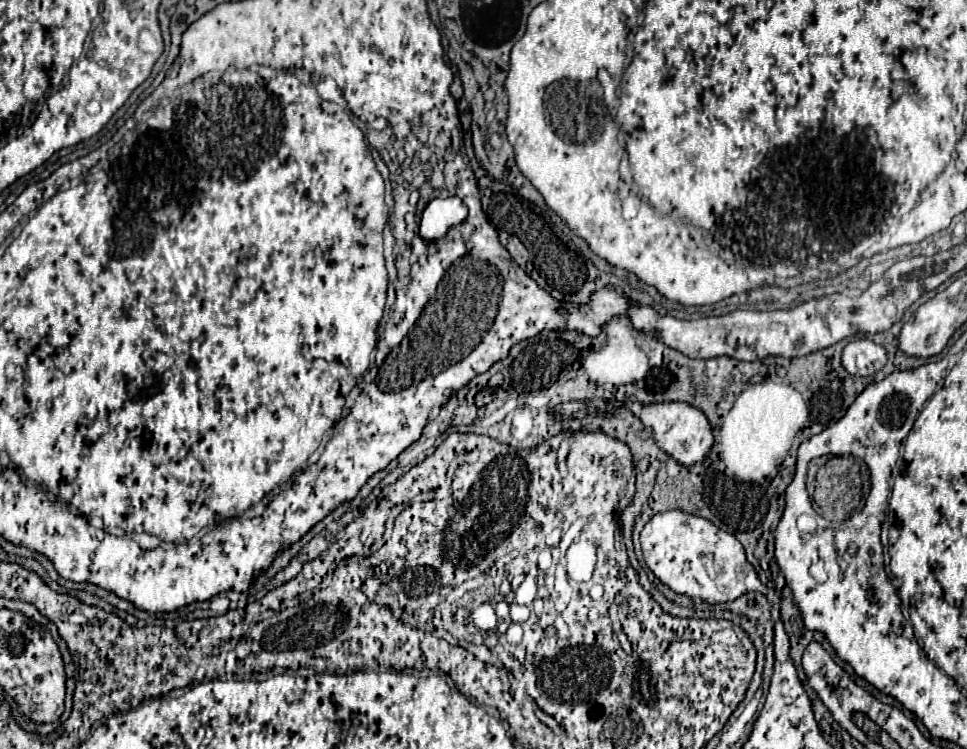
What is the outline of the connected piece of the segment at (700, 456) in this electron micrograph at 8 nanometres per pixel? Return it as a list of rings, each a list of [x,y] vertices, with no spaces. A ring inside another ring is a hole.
[[[626,402],[626,408],[632,410],[646,426],[650,426],[654,430],[656,444],[664,452],[668,452],[676,462],[680,462],[684,466],[692,466],[700,460],[704,460],[714,444],[712,428],[710,428],[706,416],[690,404],[672,402],[672,404],[652,404],[652,408],[640,408],[640,404]]]

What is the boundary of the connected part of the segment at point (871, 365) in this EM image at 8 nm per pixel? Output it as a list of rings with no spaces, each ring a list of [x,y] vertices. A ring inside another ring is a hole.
[[[870,338],[852,340],[842,352],[842,366],[852,376],[872,376],[886,364],[886,350]]]

